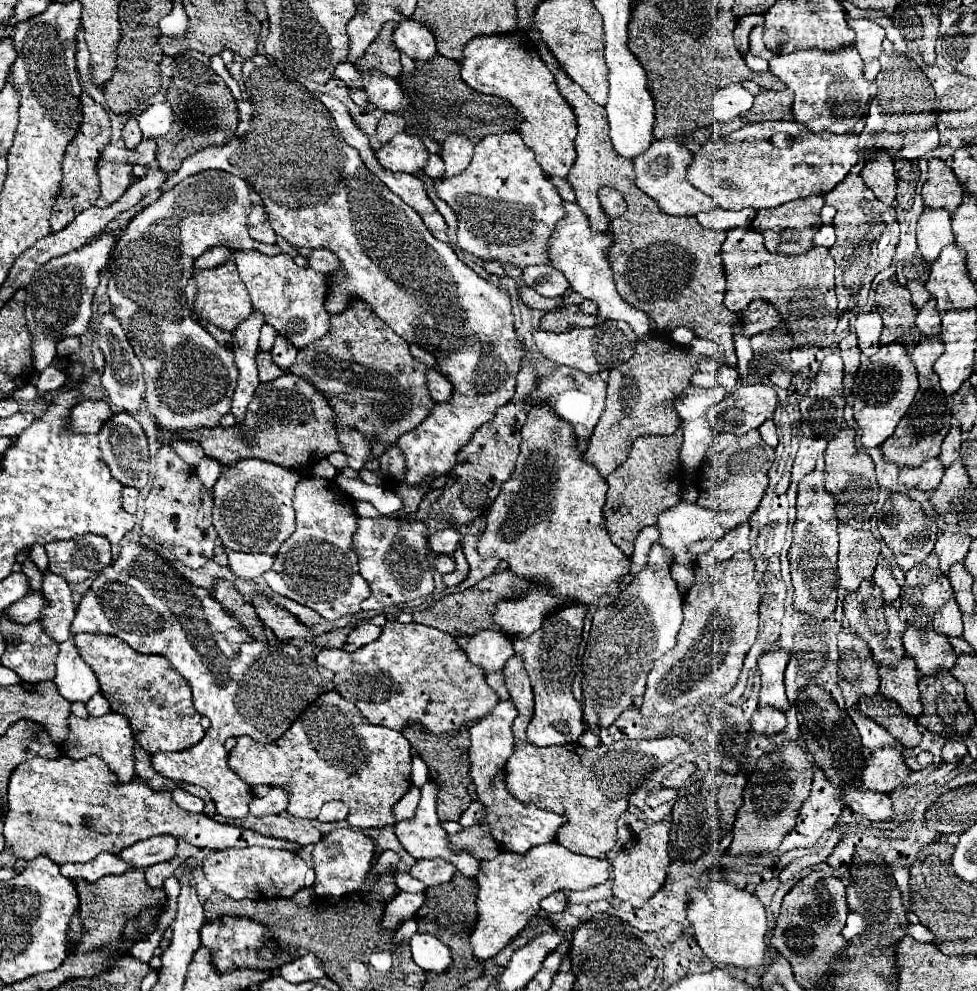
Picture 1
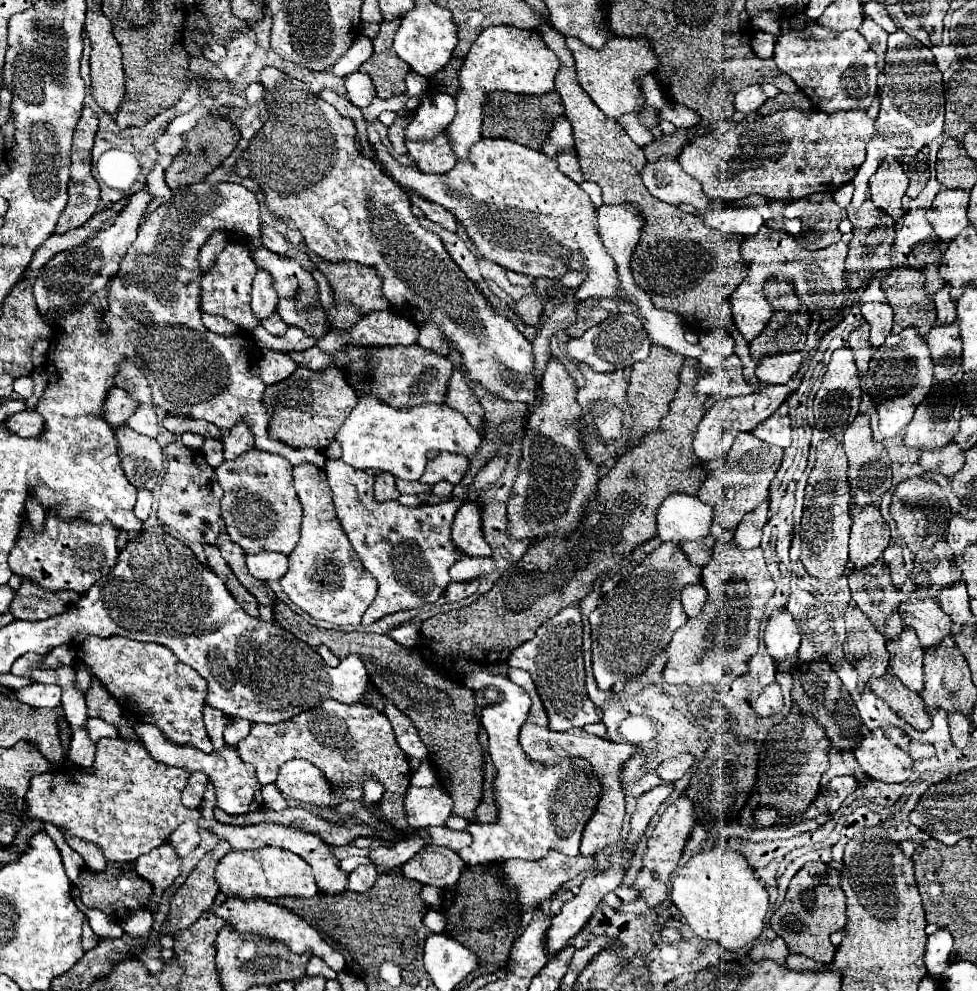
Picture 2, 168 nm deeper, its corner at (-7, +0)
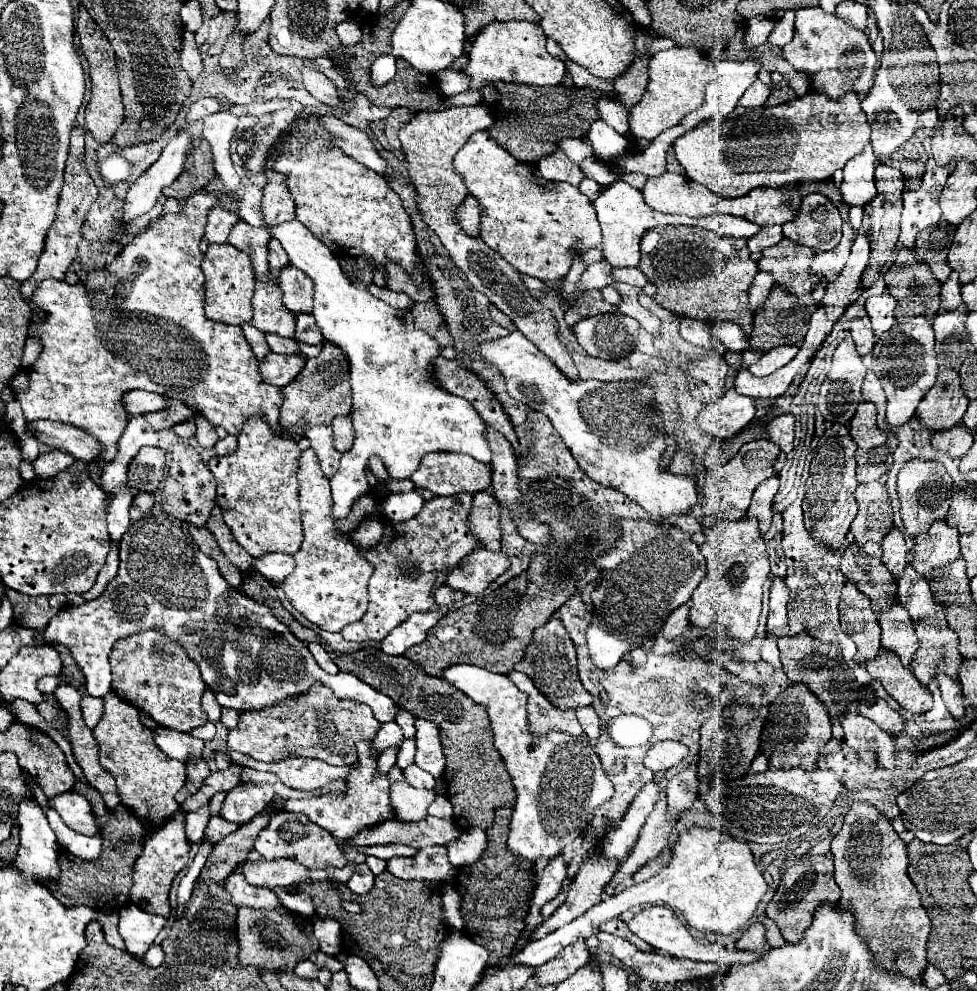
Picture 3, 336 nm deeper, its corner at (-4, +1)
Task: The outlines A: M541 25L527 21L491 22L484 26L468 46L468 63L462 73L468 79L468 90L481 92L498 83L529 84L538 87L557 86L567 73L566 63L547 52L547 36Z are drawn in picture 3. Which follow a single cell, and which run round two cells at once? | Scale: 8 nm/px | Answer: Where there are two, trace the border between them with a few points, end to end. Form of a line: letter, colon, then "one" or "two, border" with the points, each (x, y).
A: one

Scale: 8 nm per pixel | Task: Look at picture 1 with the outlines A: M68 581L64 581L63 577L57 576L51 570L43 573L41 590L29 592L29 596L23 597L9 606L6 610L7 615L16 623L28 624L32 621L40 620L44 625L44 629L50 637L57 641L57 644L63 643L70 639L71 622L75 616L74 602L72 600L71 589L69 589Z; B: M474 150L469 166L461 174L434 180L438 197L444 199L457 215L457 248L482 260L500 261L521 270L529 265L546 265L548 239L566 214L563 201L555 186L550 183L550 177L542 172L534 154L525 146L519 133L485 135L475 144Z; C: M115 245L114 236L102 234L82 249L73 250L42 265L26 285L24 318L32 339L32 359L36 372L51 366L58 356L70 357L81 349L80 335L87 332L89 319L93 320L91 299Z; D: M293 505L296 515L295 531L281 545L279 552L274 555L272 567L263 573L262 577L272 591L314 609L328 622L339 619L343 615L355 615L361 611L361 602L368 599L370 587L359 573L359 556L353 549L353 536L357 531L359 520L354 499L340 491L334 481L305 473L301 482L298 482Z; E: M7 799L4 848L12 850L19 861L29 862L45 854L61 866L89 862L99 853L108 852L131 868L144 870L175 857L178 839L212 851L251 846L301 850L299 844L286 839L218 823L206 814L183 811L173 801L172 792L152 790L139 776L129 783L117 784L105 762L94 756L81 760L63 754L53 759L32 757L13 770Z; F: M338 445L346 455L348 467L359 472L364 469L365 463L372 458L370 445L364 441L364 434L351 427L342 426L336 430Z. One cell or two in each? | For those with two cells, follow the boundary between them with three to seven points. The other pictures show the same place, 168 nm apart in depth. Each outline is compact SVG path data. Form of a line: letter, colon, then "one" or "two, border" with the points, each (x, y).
A: two, border (41, 589), (48, 602), (40, 612), (40, 619)
B: one
C: two, border (79, 336), (67, 335), (63, 337), (56, 344), (56, 353), (58, 355)
D: one
E: two, border (178, 838), (171, 834), (149, 836), (123, 848), (117, 855)
F: one

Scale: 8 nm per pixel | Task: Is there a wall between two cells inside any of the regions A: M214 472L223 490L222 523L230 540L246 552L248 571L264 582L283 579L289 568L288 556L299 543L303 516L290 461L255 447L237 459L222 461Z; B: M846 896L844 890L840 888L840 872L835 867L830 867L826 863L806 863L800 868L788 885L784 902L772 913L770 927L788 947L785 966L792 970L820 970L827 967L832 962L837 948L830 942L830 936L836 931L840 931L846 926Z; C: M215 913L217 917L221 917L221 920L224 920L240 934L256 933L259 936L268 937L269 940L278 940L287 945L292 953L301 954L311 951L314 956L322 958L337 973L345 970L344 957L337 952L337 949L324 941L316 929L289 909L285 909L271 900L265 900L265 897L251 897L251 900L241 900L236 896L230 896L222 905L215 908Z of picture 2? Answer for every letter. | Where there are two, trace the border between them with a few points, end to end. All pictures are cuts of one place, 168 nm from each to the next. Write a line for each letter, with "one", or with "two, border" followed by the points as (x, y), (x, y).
A: two, border (247, 555), (263, 550), (274, 550), (287, 556)
B: two, border (789, 952), (798, 952), (809, 956), (816, 963), (825, 966)
C: one

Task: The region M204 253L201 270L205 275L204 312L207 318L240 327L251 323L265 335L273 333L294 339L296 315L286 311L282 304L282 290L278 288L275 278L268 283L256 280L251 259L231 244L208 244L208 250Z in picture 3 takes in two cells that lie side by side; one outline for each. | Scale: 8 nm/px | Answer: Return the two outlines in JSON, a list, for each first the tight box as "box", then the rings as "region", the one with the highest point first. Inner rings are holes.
[{"box":[201,244,255,326],"region":[[[208,244],[201,270],[205,275],[205,316],[215,322],[240,326],[253,319],[252,299],[255,276],[252,262],[241,250],[231,244]]]},{"box":[252,278,296,338],"region":[[[274,278],[272,282],[261,283],[255,279],[255,291],[252,299],[254,328],[264,332],[278,334],[282,338],[295,337],[296,315],[286,311],[282,304],[282,290]]]}]

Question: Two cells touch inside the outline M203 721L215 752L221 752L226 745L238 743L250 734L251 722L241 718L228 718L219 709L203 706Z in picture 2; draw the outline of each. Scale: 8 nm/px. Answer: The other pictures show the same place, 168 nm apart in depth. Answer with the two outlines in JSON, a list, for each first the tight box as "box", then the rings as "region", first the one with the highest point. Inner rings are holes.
[{"box":[203,705,229,752],"region":[[[209,705],[203,706],[203,721],[210,737],[210,741],[213,744],[215,752],[221,752],[226,746],[224,742],[223,733],[228,724],[229,718],[225,716],[225,713],[219,711],[219,709],[213,709]]]},{"box":[223,718,251,746],"region":[[[229,718],[223,733],[227,745],[238,746],[238,743],[250,734],[251,722],[241,718]]]}]

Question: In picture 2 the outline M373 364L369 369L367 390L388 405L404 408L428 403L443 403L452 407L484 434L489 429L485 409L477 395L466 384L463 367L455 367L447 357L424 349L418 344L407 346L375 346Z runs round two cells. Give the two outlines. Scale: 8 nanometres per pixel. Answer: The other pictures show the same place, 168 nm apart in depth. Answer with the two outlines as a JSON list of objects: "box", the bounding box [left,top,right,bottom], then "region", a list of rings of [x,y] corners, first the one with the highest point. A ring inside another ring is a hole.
[{"box":[367,344,454,408],"region":[[[418,344],[407,346],[375,346],[373,348],[373,364],[369,369],[367,390],[388,405],[404,408],[428,403],[443,403],[448,391],[449,381],[453,375],[454,365],[447,357],[424,349]]]},{"box":[445,366,489,434],"region":[[[462,366],[454,367],[445,403],[449,407],[460,411],[468,419],[468,422],[474,426],[474,429],[477,429],[480,433],[484,434],[489,429],[485,409],[477,395],[466,384]]]}]

